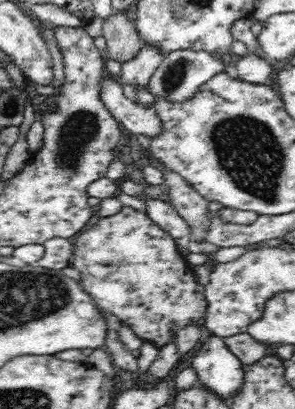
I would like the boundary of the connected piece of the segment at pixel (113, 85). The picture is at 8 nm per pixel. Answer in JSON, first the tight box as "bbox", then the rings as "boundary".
{"bbox":[100,75,164,137],"boundary":[[[108,75],[100,81],[100,98],[116,121],[138,136],[158,137],[164,131],[160,116],[153,107],[146,109],[128,91],[123,89],[118,77]]]}

